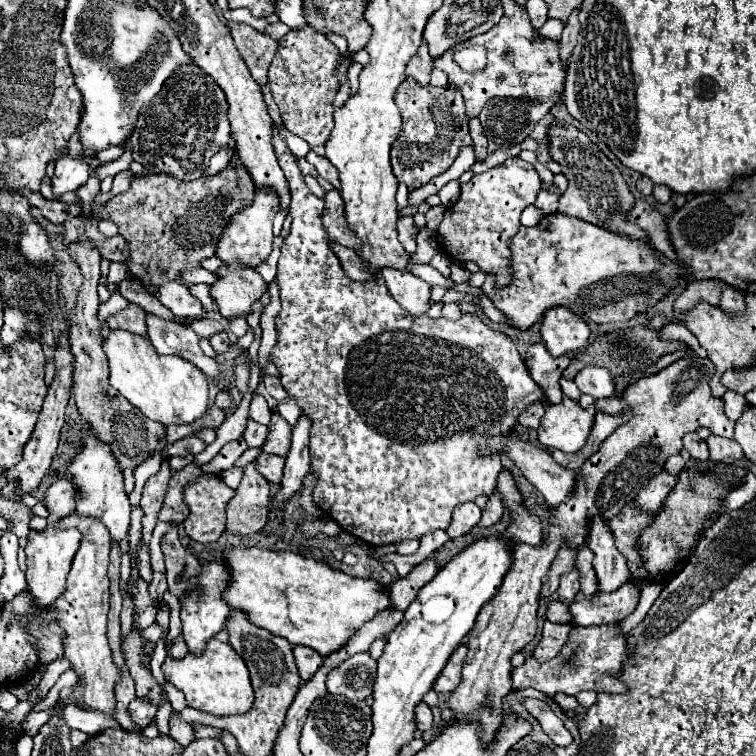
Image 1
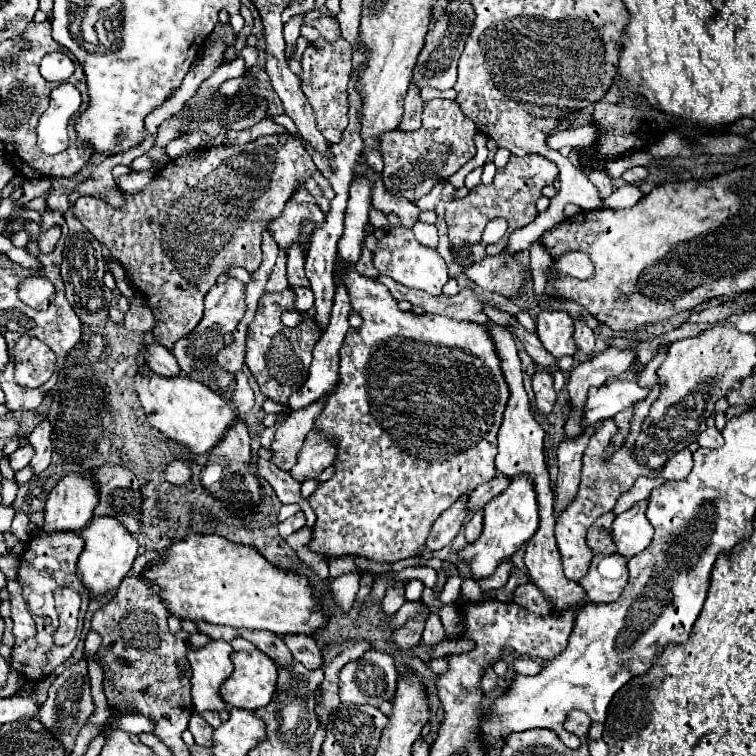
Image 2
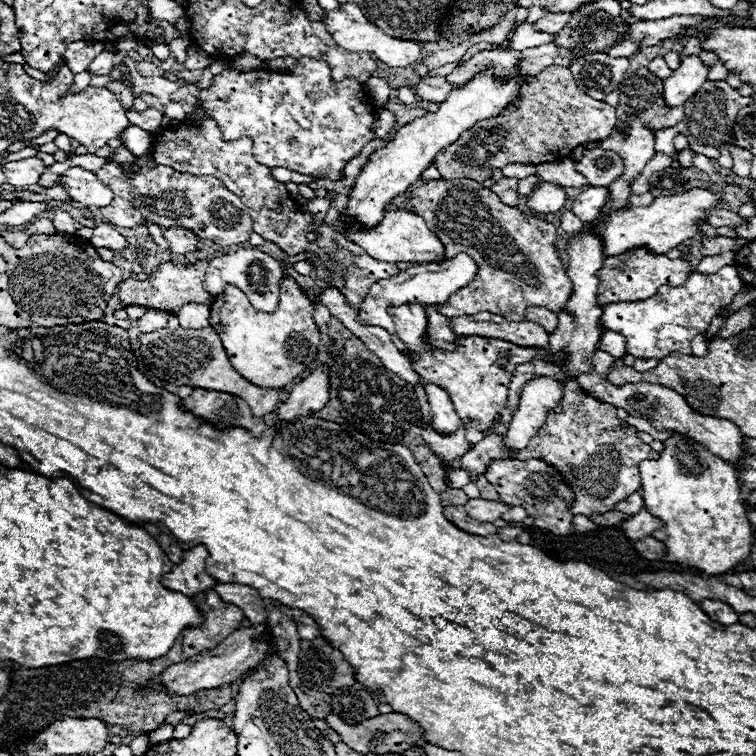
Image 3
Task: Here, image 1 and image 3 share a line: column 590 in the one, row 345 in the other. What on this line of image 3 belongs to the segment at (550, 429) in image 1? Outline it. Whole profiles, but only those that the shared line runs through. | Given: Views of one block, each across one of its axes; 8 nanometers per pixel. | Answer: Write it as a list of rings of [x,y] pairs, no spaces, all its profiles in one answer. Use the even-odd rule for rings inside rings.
[[[404,304],[404,306],[390,306],[390,314],[396,326],[398,338],[414,352],[432,350],[424,342],[426,332],[426,308],[420,304]]]

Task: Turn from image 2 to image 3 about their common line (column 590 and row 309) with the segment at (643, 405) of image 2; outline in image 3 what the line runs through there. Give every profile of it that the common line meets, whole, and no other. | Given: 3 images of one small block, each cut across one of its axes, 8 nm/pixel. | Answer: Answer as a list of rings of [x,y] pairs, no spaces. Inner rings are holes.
[[[468,178],[458,180],[428,180],[420,188],[412,190],[410,198],[414,212],[422,216],[428,228],[440,238],[444,244],[444,258],[452,258],[456,254],[466,252],[474,262],[478,262],[476,278],[448,298],[448,302],[434,304],[436,310],[444,316],[462,316],[462,314],[478,314],[478,312],[492,312],[500,314],[508,320],[520,322],[524,320],[524,310],[532,304],[546,306],[548,310],[558,312],[572,294],[572,280],[568,278],[564,264],[556,250],[556,226],[542,216],[528,216],[518,208],[506,206],[498,194],[484,188],[480,182],[468,182]]]

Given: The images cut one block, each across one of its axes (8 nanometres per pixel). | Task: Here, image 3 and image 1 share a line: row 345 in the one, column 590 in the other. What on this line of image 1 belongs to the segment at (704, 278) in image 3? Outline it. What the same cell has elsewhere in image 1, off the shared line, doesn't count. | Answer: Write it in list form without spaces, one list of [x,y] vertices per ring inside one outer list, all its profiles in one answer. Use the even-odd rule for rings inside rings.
[[[610,622],[602,626],[588,626],[588,628],[572,628],[566,644],[562,650],[548,662],[536,660],[534,654],[526,658],[526,662],[512,670],[512,690],[522,688],[536,688],[546,692],[546,696],[556,696],[558,692],[576,696],[584,690],[594,692],[628,692],[630,688],[620,680],[622,662],[630,658],[630,646],[626,642],[626,634],[620,632],[620,622]]]

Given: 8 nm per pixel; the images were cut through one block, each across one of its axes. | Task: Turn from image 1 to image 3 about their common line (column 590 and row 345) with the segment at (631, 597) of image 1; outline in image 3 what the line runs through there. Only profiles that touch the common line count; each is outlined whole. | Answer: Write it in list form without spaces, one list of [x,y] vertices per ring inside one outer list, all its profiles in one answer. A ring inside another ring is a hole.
[[[608,330],[602,332],[600,342],[598,342],[598,348],[604,350],[604,352],[608,352],[608,354],[612,354],[614,358],[622,358],[622,356],[626,354],[624,346],[626,346],[624,338],[622,338],[620,334],[612,334],[612,332],[608,332]]]

